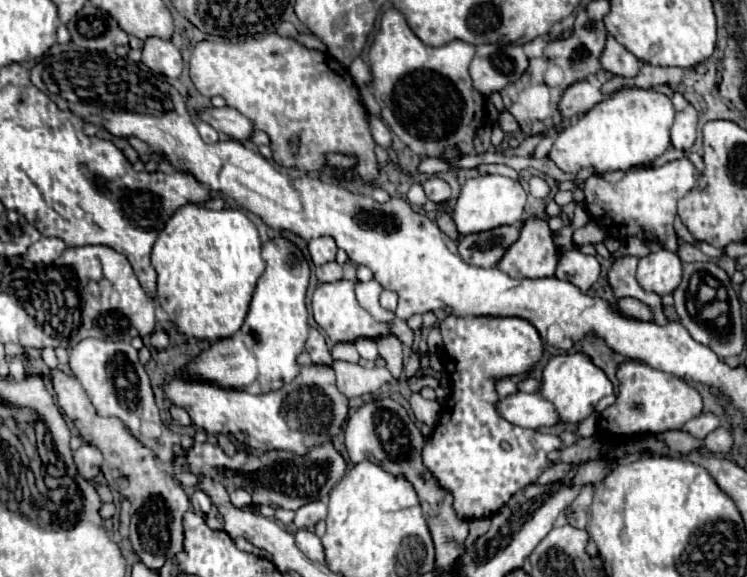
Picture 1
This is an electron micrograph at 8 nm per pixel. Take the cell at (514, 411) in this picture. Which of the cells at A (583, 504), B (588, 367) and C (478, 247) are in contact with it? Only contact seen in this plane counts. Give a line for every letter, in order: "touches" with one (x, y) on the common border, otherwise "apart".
A: apart
B: touches (552, 405)
C: apart

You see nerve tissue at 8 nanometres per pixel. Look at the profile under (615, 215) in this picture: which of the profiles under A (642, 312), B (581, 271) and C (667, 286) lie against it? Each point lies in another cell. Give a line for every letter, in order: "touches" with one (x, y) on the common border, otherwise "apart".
A: apart
B: apart
C: touches (664, 248)

